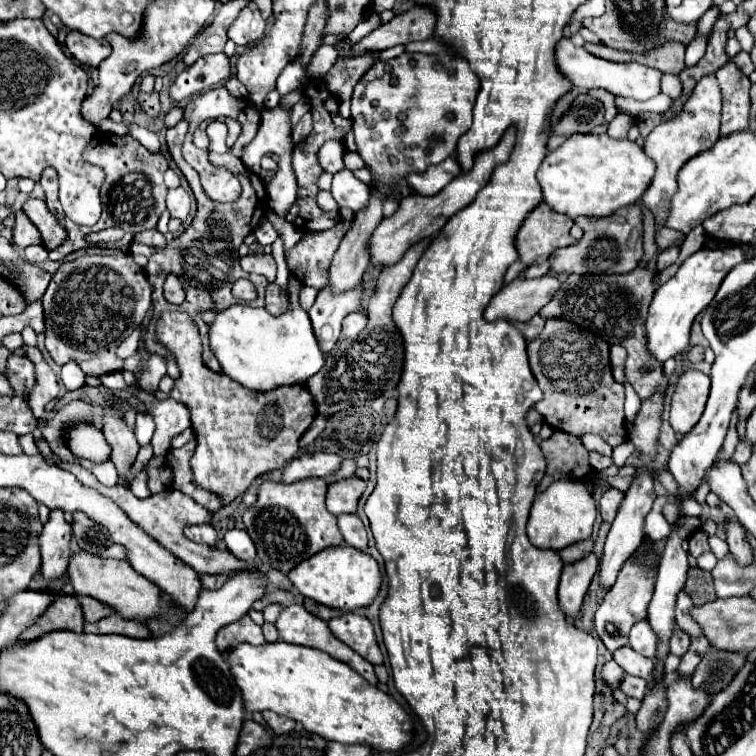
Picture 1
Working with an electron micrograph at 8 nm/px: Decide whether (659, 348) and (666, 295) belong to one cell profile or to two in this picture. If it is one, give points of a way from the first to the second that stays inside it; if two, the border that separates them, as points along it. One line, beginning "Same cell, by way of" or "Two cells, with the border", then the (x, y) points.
Same cell, by way of (666, 324)

